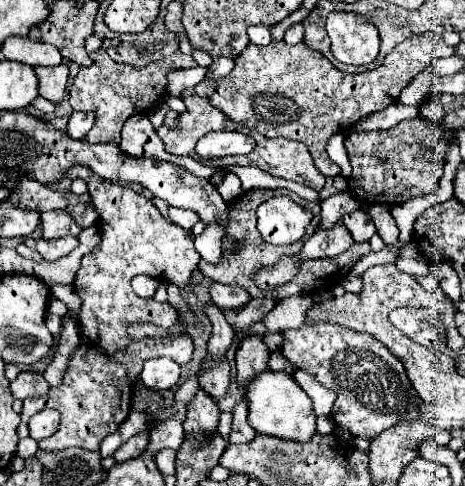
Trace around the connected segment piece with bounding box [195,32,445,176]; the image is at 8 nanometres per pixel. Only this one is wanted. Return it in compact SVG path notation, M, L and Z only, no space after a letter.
M419 34L399 44L379 68L363 74L343 74L333 68L325 56L305 48L303 42L295 46L283 40L271 42L269 46L249 44L225 78L203 80L195 86L195 92L231 120L258 130L268 138L284 137L305 142L317 170L323 176L337 176L341 168L327 156L329 138L337 132L345 132L371 112L395 104L401 90L443 56L443 46L443 40L435 34Z

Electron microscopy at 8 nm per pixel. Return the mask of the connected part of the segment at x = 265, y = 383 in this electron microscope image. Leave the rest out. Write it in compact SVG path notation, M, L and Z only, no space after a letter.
M263 372L247 386L249 400L249 424L259 432L283 440L293 440L305 444L317 432L315 412L311 408L309 396L299 388L293 376L285 372Z

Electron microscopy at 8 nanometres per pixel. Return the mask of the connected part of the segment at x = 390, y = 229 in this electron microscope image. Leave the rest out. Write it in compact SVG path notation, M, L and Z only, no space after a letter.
M373 204L367 212L369 212L371 220L375 222L375 226L377 226L377 234L383 238L383 242L385 242L385 244L393 244L393 242L397 242L399 228L397 228L397 224L395 224L393 216L389 214L387 206Z

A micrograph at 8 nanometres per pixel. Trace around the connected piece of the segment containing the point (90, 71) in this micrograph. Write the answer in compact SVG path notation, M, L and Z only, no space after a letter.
M105 48L93 52L91 58L95 64L91 68L79 70L79 74L71 86L71 92L69 92L69 102L71 102L73 110L97 112L97 124L91 128L89 136L85 138L89 144L99 144L99 142L119 144L121 142L121 128L129 116L141 112L143 108L151 108L159 100L165 100L165 86L167 86L165 76L169 70L197 66L189 54L183 54L179 50L173 52L171 56L163 56L159 60L153 60L141 68L113 62L107 56Z

